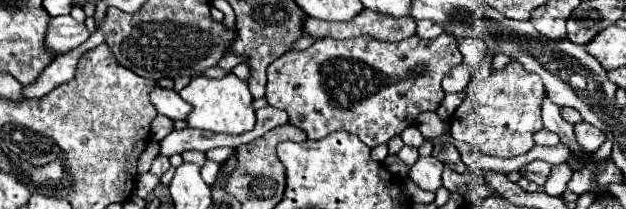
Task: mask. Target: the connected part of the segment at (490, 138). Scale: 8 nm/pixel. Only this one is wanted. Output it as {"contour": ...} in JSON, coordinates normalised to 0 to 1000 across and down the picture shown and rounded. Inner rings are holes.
{"contour":[[[813,301],[807,330],[768,388],[752,388],[746,464],[720,560],[720,646],[730,675],[749,684],[788,751],[826,751],[851,713],[851,636],[867,617],[864,493],[871,416],[855,349],[842,349],[829,301]]]}

